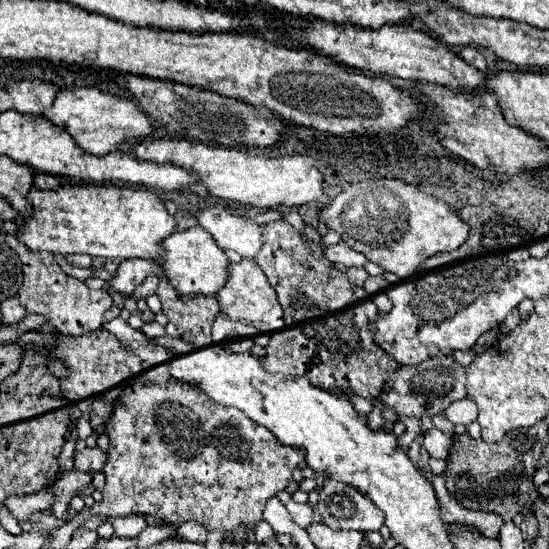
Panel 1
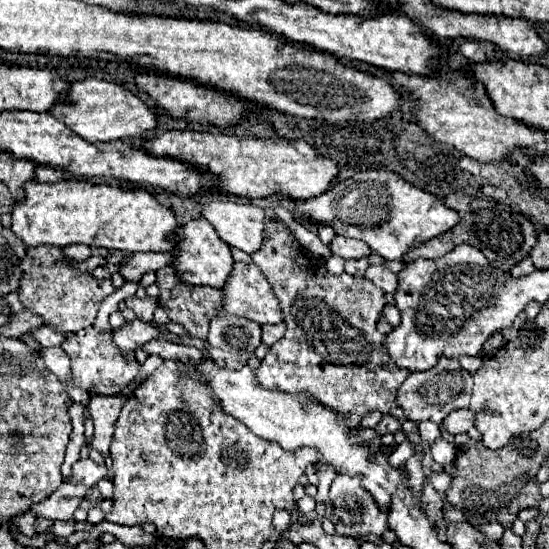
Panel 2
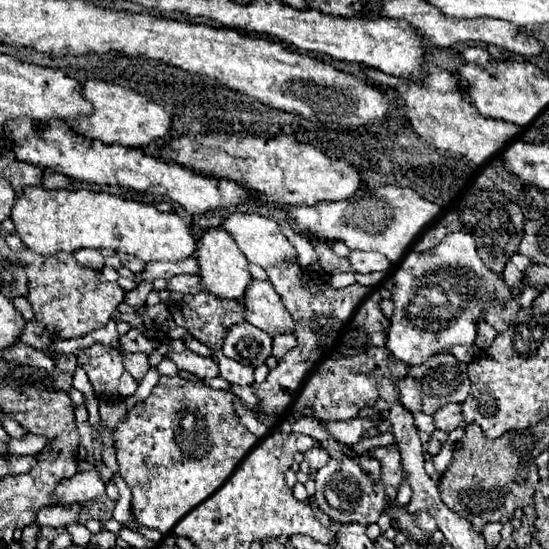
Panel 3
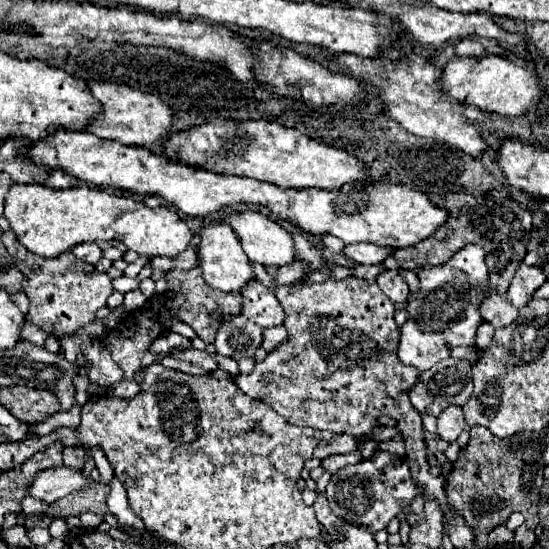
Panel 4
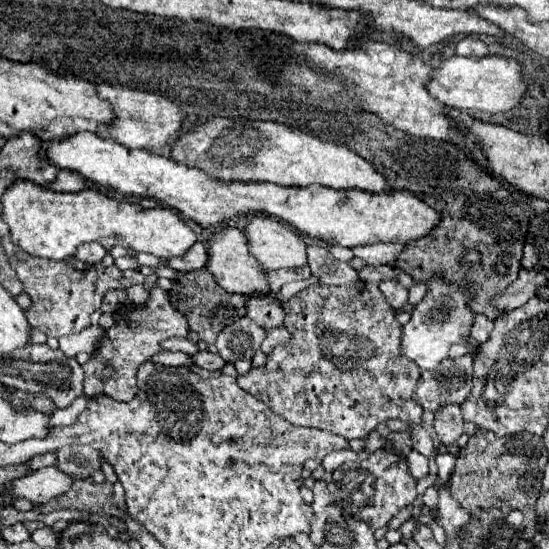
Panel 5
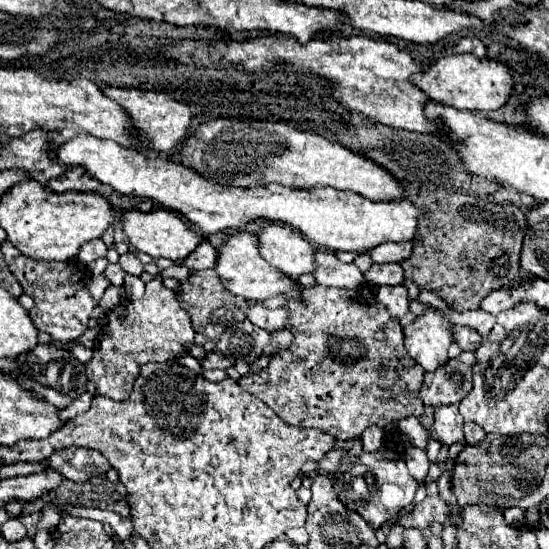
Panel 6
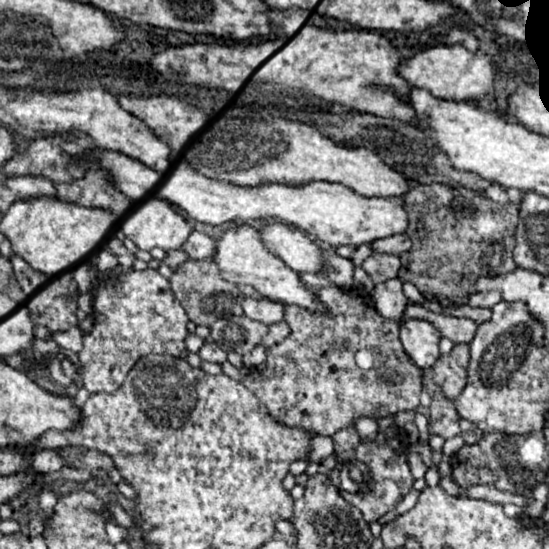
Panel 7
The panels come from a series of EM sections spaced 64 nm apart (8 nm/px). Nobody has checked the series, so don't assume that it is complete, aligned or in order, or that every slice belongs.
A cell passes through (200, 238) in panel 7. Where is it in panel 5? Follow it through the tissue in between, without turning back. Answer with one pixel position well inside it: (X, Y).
(198, 257)

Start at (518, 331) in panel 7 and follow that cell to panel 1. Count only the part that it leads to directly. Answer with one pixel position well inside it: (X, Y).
(513, 387)

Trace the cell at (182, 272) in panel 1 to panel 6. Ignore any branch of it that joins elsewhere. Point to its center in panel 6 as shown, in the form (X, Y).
(245, 272)

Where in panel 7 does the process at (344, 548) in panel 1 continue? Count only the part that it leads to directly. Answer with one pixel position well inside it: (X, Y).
(208, 462)

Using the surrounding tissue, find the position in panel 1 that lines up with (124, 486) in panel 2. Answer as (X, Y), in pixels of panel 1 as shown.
(120, 475)

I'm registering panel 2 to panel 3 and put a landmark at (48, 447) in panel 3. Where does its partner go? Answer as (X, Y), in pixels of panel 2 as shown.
(39, 439)

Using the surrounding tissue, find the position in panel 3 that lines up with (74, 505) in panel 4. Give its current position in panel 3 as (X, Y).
(84, 514)

